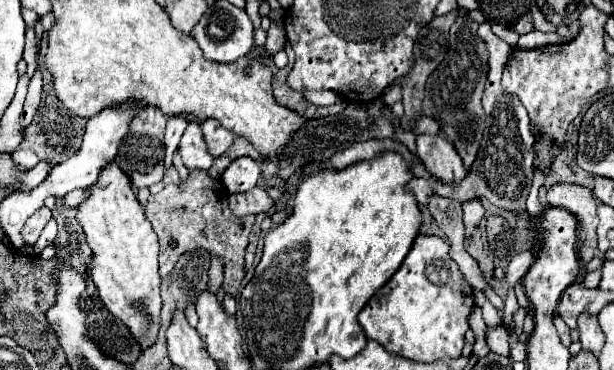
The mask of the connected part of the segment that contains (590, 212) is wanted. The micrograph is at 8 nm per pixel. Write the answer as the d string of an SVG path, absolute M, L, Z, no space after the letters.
M556 183L548 189L548 203L564 207L578 219L578 253L580 263L586 265L596 255L596 225L598 201L590 189L574 183Z

